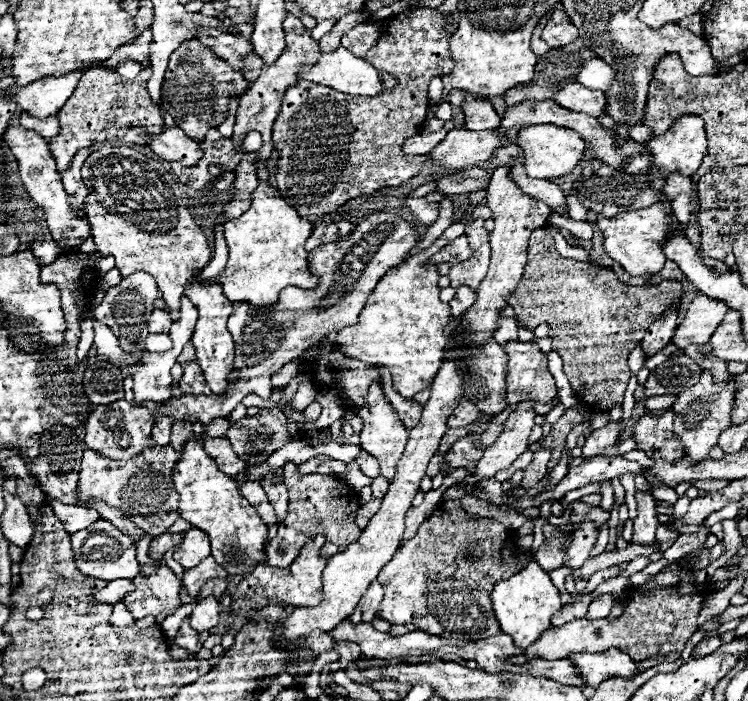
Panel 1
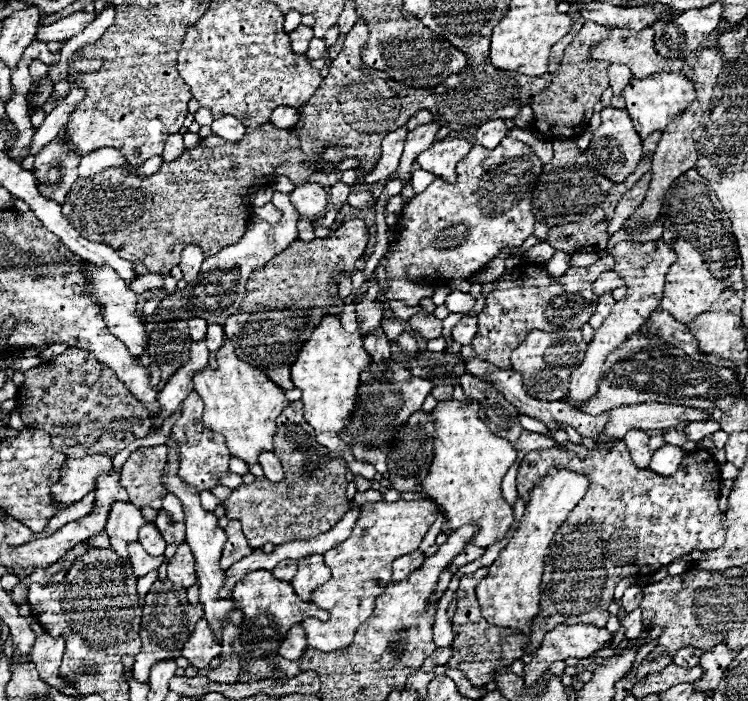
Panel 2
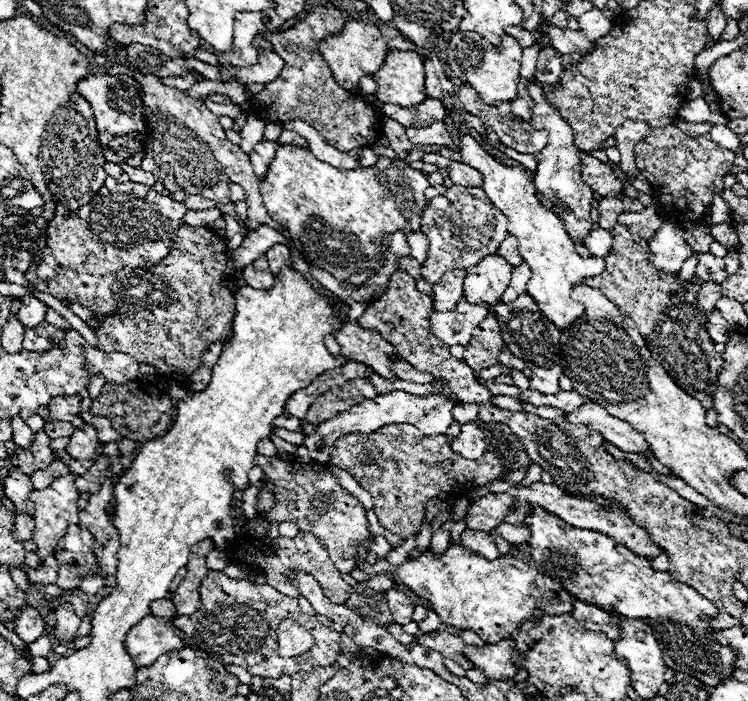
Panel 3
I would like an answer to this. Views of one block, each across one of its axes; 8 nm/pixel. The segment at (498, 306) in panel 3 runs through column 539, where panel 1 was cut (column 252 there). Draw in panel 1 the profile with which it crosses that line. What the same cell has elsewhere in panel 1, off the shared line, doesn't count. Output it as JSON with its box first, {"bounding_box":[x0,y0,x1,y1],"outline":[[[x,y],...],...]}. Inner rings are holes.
{"bounding_box":[160,212,420,424],"outline":[[[374,212],[356,226],[354,234],[348,240],[316,248],[310,252],[310,256],[314,256],[312,272],[320,278],[320,284],[316,288],[302,290],[298,286],[286,286],[272,310],[268,306],[252,308],[250,304],[238,304],[232,318],[228,318],[228,330],[232,332],[236,346],[234,366],[242,370],[240,380],[232,382],[232,390],[228,390],[224,398],[216,394],[186,394],[182,398],[172,398],[162,404],[160,414],[168,414],[174,420],[198,420],[202,424],[208,424],[214,418],[228,418],[228,414],[236,408],[236,404],[242,402],[244,394],[248,392],[254,392],[260,398],[268,400],[272,394],[270,376],[290,360],[302,356],[310,346],[318,344],[320,338],[328,336],[334,330],[338,332],[346,326],[356,324],[360,310],[376,288],[376,282],[386,274],[388,268],[400,264],[418,242],[420,232],[414,224],[392,212]]]}

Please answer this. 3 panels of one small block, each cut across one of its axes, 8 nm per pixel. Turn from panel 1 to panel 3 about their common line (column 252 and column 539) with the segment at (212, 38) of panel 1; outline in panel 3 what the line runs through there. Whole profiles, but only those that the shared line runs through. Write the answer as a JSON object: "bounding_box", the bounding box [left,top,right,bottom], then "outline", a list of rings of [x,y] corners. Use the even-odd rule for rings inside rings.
{"bounding_box":[522,46,540,80],"outline":[[[530,46],[530,48],[524,48],[524,54],[522,54],[522,80],[526,80],[528,76],[534,74],[534,68],[536,68],[536,58],[540,54],[540,46]]]}

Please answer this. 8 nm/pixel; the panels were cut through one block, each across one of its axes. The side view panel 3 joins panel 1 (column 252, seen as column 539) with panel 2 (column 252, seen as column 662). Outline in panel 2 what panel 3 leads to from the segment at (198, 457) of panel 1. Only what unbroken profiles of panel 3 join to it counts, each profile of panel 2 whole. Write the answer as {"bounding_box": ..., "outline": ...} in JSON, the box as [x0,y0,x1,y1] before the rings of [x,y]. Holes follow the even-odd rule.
{"bounding_box":[232,570,330,658],"outline":[[[254,570],[248,572],[242,582],[238,582],[234,586],[232,592],[238,608],[242,610],[242,640],[250,646],[248,652],[252,658],[274,658],[278,654],[278,646],[284,638],[284,634],[288,632],[288,628],[292,628],[292,624],[300,624],[306,618],[314,616],[322,622],[326,622],[330,618],[330,614],[326,610],[320,610],[318,606],[312,606],[312,602],[302,602],[296,592],[292,590],[290,582],[284,580],[276,580],[272,576],[272,572],[268,570]]]}

